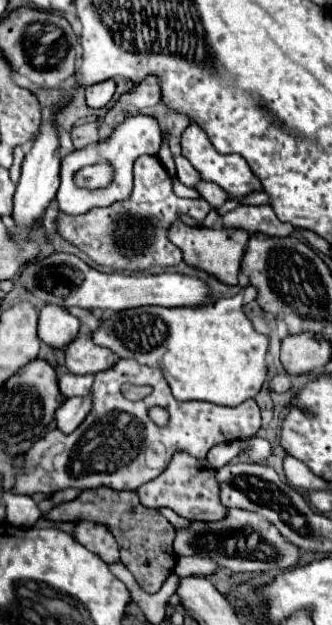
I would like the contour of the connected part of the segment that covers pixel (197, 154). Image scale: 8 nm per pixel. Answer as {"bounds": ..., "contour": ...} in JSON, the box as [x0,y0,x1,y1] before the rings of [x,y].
{"bounds":[181,125,261,195],"contour":[[[195,125],[187,127],[187,131],[181,137],[181,147],[183,147],[183,155],[191,161],[191,165],[197,169],[197,173],[201,175],[203,181],[217,183],[229,195],[247,195],[247,191],[261,191],[259,181],[251,175],[251,169],[247,167],[247,163],[243,163],[243,157],[235,155],[235,153],[233,155],[217,153],[211,147],[205,131],[201,131],[199,127],[195,127]]]}

